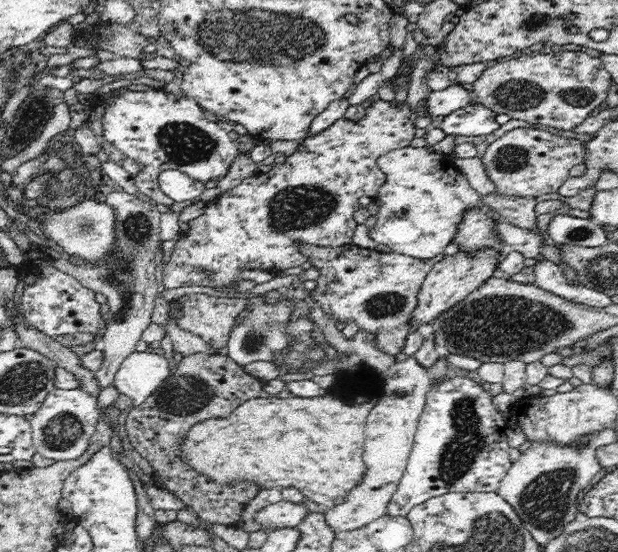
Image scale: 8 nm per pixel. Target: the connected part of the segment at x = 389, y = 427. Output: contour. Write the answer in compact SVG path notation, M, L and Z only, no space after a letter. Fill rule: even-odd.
M412 356L408 357L408 359L404 359L404 361L398 361L388 369L384 374L377 372L373 368L370 368L367 366L365 363L356 360L352 366L349 368L351 370L351 378L347 380L346 382L339 383L337 380L333 383L331 388L327 391L329 395L332 395L333 388L337 386L343 385L343 384L348 384L349 382L351 383L358 383L361 386L361 389L363 389L363 395L364 397L366 396L366 401L364 403L374 403L376 407L370 411L370 417L368 417L368 421L366 421L366 453L362 455L364 457L364 461L366 461L366 465L368 465L368 471L366 471L366 475L364 475L364 479L362 482L360 482L354 489L351 489L346 497L345 500L342 503L339 503L338 505L335 505L332 508L327 508L324 511L325 514L325 520L326 523L330 526L330 529L333 529L333 532L336 534L338 532L345 532L345 531L352 531L352 529L358 529L361 527L364 527L367 523L370 523L371 521L374 521L375 519L378 519L379 517L385 516L387 514L387 507L388 503L390 503L391 497L394 495L394 490L396 489L397 485L400 483L402 477L404 476L404 472L406 471L407 463L408 463L408 458L410 455L410 452L412 451L413 448L413 443L415 442L415 433L418 427L418 420L420 419L420 415L423 412L424 406L425 406L425 397L428 394L430 384L432 383L431 377L430 377L430 372L424 368L418 361Z

